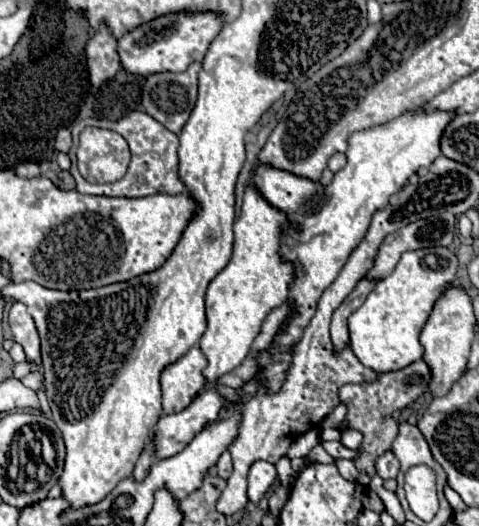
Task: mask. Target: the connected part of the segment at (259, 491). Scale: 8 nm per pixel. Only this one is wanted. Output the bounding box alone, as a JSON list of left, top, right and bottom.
[249,461,277,503]

